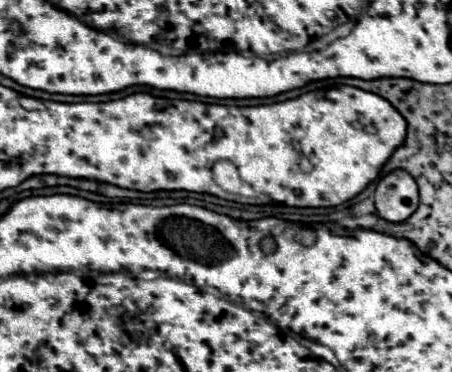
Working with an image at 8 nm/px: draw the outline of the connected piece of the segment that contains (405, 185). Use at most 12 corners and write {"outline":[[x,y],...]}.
{"outline":[[405,170],[381,178],[377,214],[407,220],[419,204],[417,184]]}

